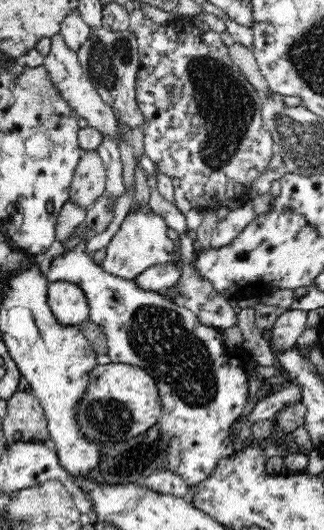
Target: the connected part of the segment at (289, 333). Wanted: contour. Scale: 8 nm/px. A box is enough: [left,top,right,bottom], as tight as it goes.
[270,307,307,353]

